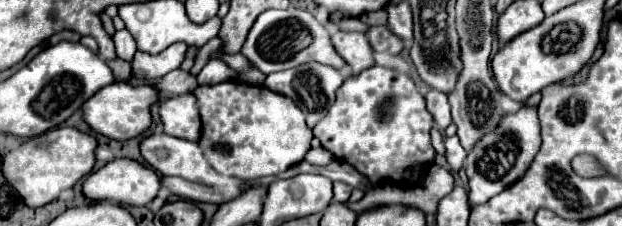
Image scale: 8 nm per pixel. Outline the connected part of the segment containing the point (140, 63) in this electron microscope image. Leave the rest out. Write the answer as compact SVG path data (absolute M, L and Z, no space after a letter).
M175 42L165 52L159 52L155 56L145 52L135 52L135 58L131 62L133 76L139 80L151 80L169 74L171 70L181 66L187 48L188 46L183 42Z

